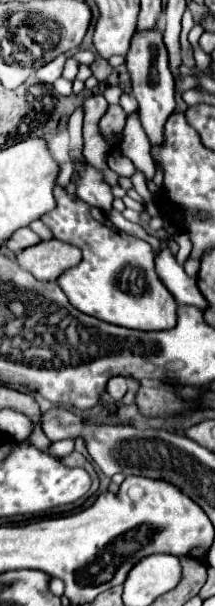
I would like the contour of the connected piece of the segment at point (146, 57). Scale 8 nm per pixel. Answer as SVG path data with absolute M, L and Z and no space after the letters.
M159 29L147 31L143 35L135 35L131 39L131 49L127 55L127 69L131 73L133 97L139 101L141 125L149 137L151 147L159 147L163 125L173 111L173 87L175 87L175 81L167 63L167 49L165 49L163 35Z

